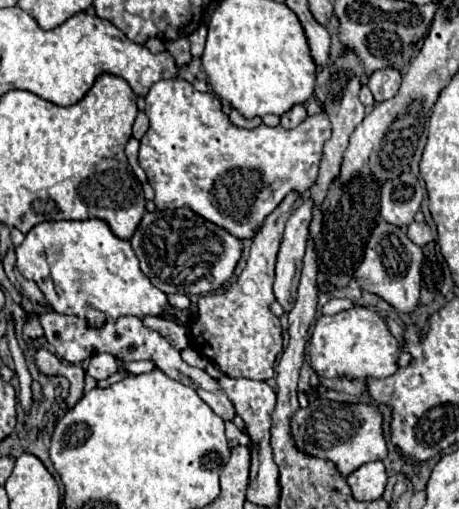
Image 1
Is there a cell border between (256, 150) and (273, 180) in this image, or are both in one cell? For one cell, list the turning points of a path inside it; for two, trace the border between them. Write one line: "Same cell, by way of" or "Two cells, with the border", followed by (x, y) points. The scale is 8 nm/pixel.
Same cell, by way of (270, 164)

